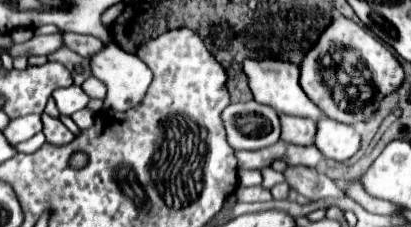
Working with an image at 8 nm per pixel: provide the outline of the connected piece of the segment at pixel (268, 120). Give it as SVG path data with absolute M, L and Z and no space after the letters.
M256 101L230 103L222 111L222 121L232 149L262 149L280 139L278 113Z

